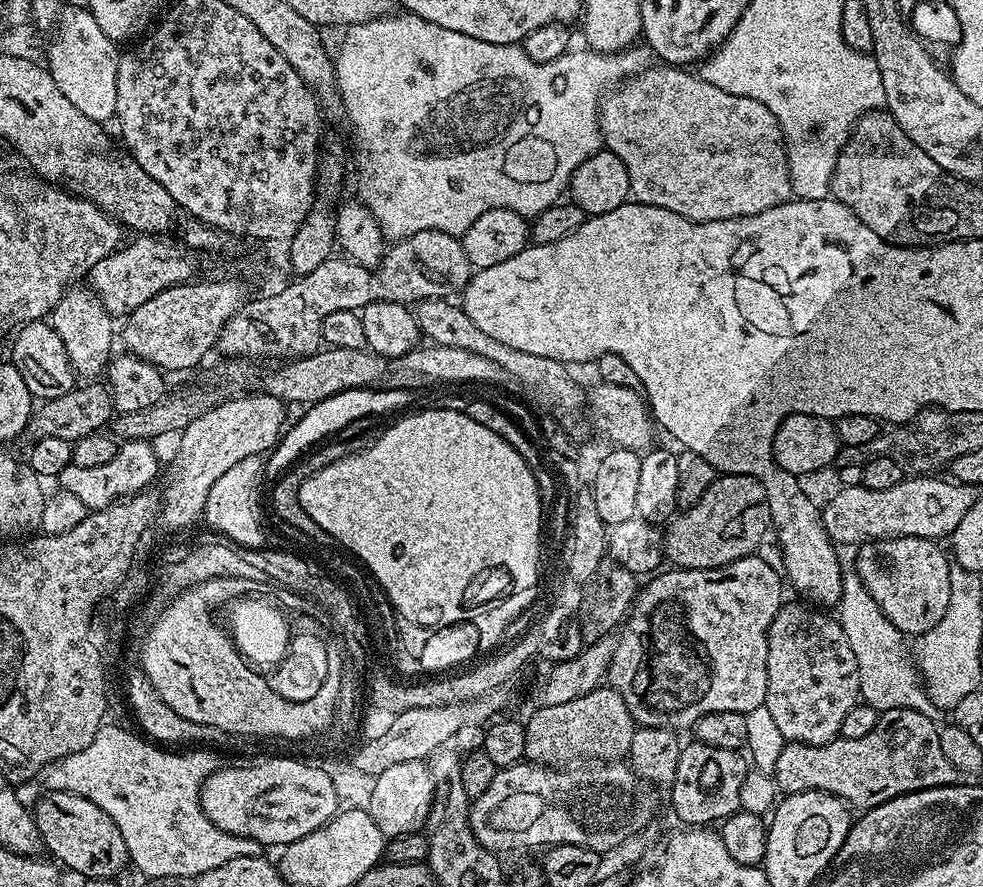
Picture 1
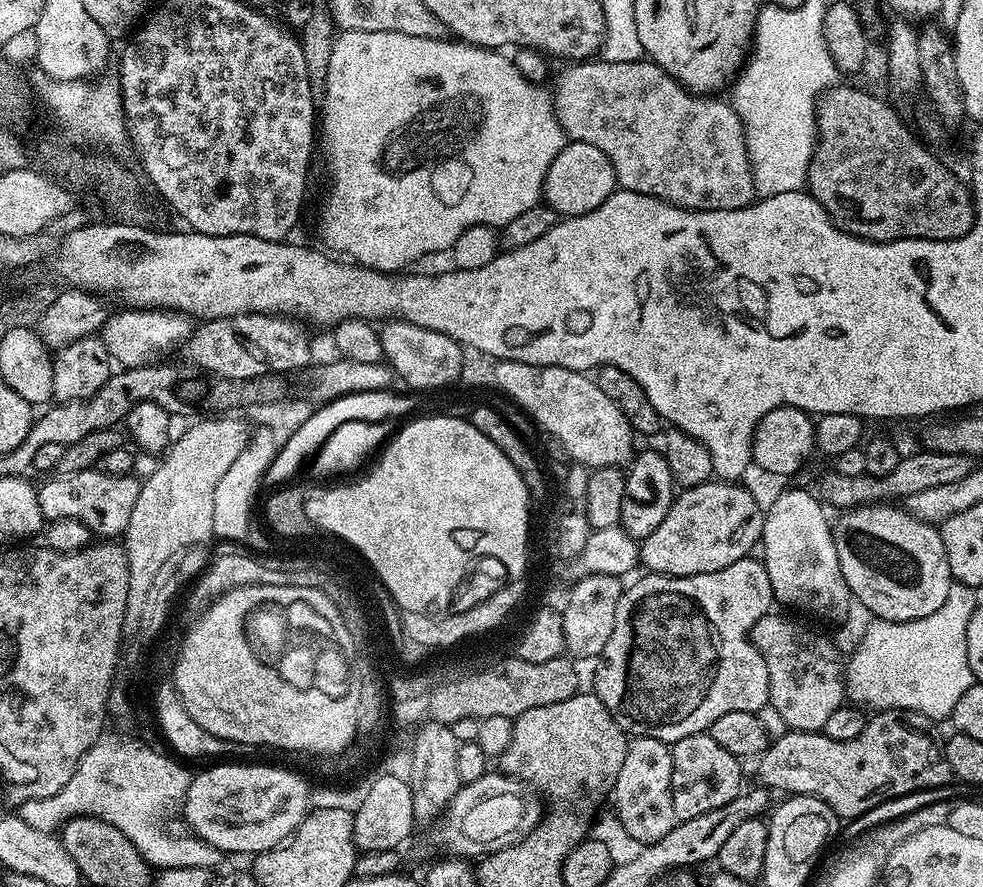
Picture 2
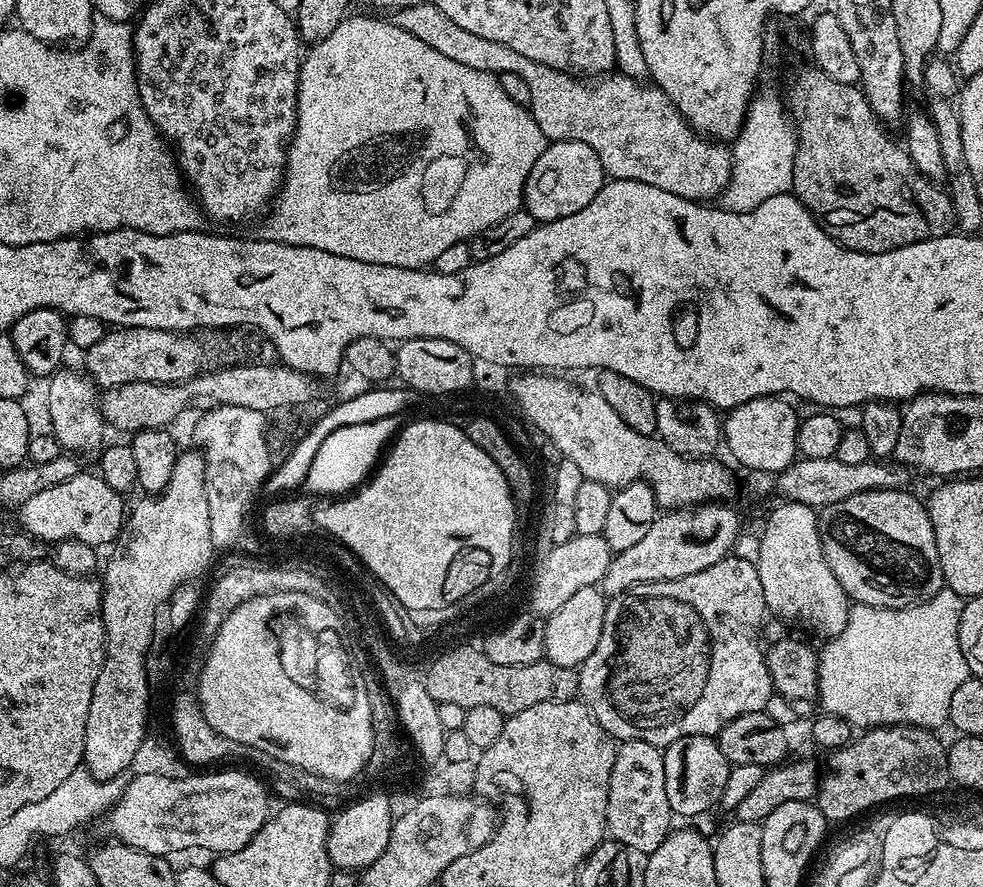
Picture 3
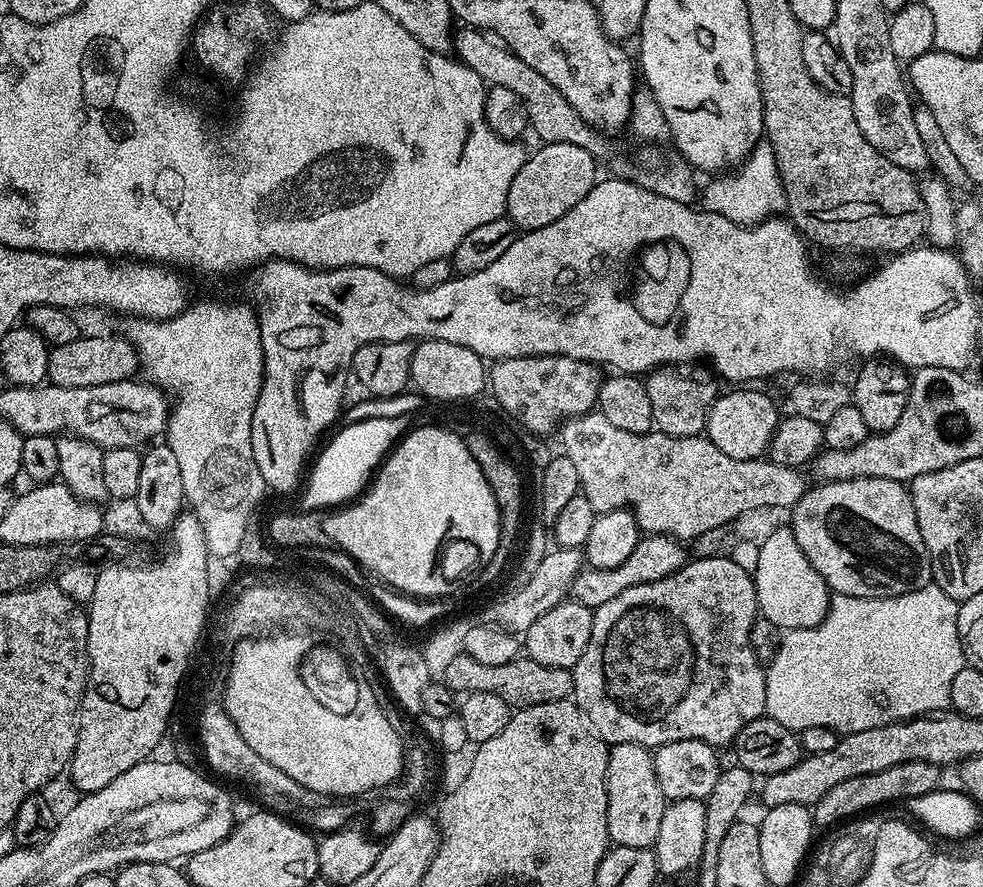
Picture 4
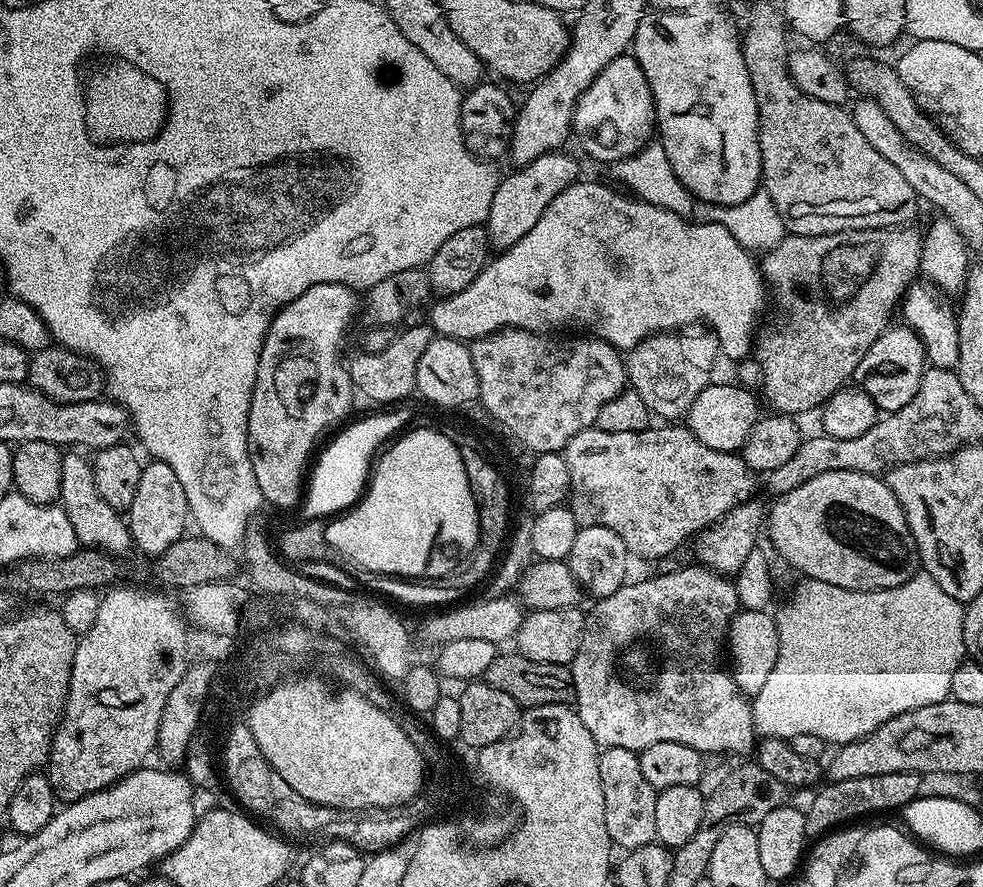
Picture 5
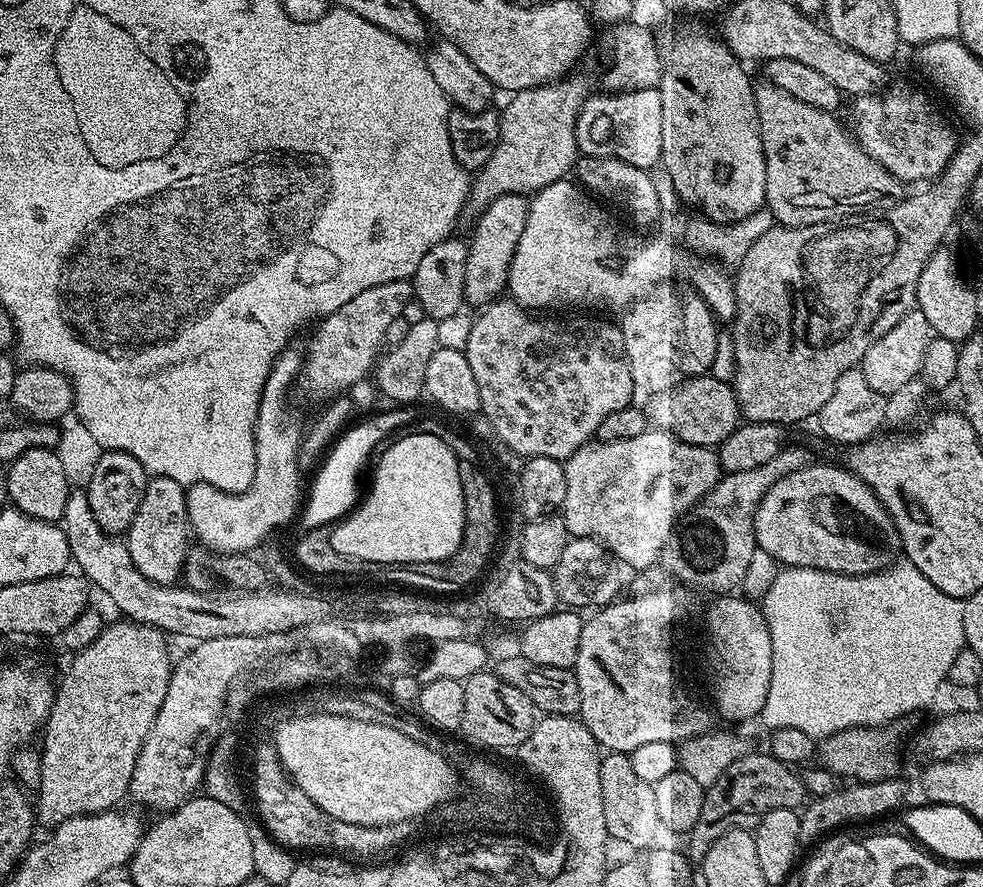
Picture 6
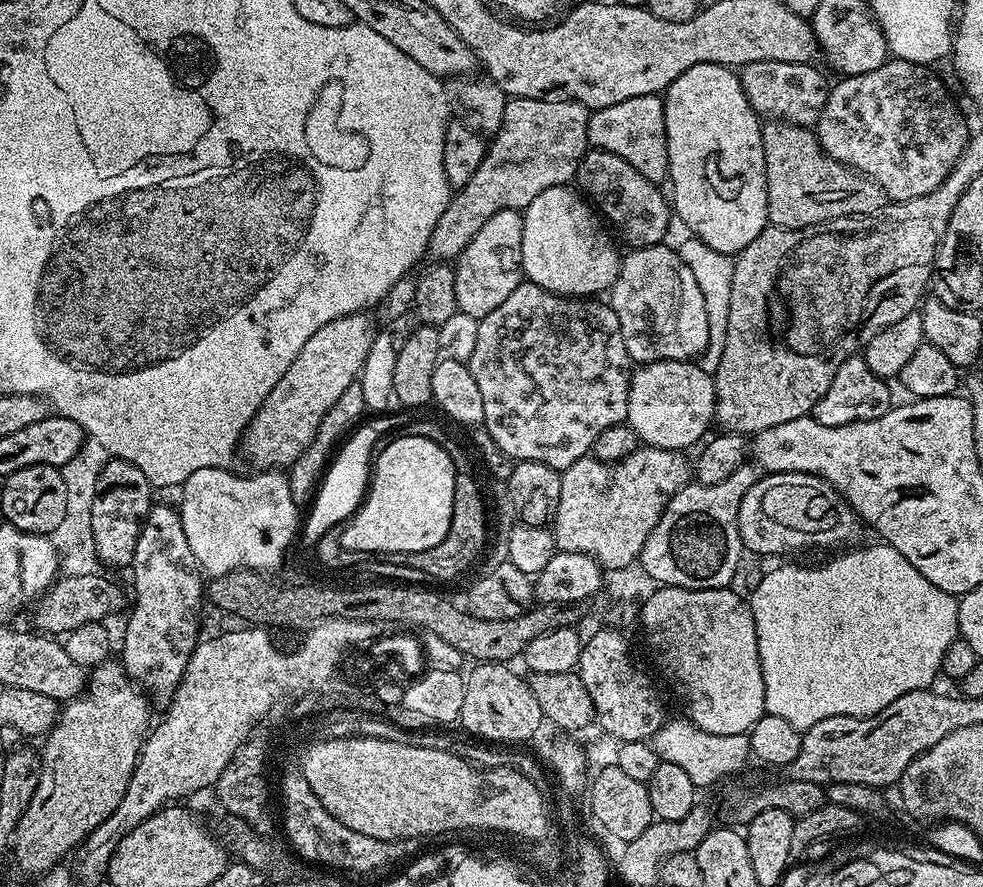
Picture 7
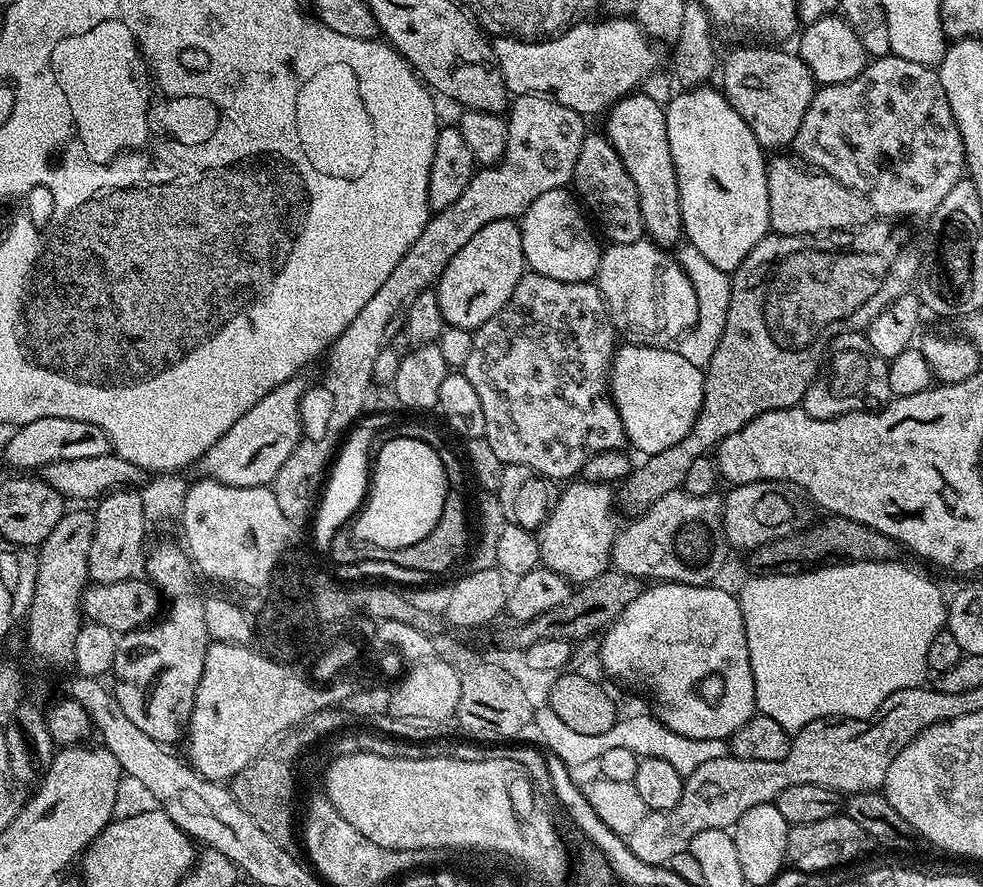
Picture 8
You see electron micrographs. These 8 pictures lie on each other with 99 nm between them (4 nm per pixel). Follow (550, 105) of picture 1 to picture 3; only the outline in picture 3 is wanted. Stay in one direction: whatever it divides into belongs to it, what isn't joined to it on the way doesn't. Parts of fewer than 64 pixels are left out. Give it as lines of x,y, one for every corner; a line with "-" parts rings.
352,14
336,27
334,34
330,34
317,44
311,45
307,49
306,55
301,59
300,85
298,86
298,102
296,103
296,133
292,135
292,140
288,144
288,160
284,163
284,183
271,205
270,211
263,217
265,220
262,236
265,240
277,240
294,246
310,246
318,250
326,250
326,254
338,254
342,258
354,258
358,262
374,262
378,266
427,269
429,266
435,265
438,254
444,253
449,246
471,241
472,237
478,235
482,230
494,226
494,222
502,222
502,218
521,211
524,203
526,178
530,174
530,170
534,170
534,162
538,162
545,147
546,141
542,130
538,130
538,122
534,122
531,111
525,105
510,98
510,95
503,89
501,77
496,76
493,72
470,70
470,66
461,66
459,62
450,62
450,58
445,58
444,55
438,54
438,50
426,46
426,42
414,38
414,34
406,34
406,30
399,28
391,19
379,20
376,16
355,16

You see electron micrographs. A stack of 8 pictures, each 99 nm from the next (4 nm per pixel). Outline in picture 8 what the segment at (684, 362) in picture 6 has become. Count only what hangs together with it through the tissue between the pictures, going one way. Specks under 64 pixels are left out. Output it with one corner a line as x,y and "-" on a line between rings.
647,238
629,244
609,243
601,251
594,283
612,316
612,325
629,344
651,348
675,345
698,318
698,298
679,259

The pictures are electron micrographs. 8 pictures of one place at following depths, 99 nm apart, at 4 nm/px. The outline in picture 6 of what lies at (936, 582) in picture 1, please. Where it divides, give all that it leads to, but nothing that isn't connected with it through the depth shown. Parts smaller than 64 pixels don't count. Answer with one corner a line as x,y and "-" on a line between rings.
809,463
807,468
786,474
762,498
754,514
756,546
761,548
780,566
790,568
813,568
837,572
847,576
861,576
880,572
897,563
901,555
900,535
890,514
878,502
874,490
858,479
847,467
836,464

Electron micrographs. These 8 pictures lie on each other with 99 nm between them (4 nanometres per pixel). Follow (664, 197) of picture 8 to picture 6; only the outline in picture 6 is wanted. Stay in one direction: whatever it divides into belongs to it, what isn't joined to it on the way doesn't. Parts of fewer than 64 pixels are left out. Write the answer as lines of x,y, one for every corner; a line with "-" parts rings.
659,87
639,88
633,92
608,92
604,96
589,95
576,123
576,146
585,156
613,156
630,162
630,166
655,169
662,154
662,94

